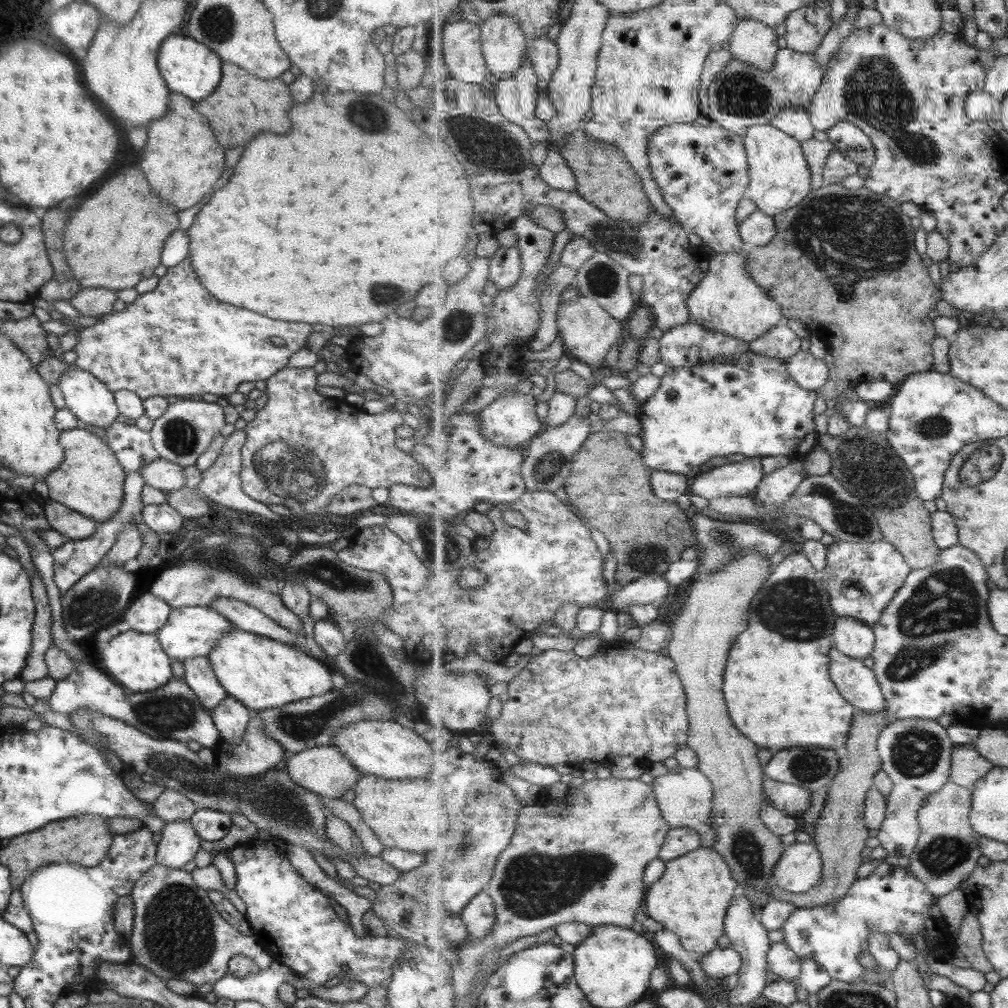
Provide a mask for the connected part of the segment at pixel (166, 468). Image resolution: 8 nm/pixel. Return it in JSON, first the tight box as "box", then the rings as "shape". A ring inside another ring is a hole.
{"box":[139,459,184,491],"shape":[[[157,459],[143,465],[139,472],[145,484],[159,491],[175,491],[184,487],[184,466],[165,460]]]}

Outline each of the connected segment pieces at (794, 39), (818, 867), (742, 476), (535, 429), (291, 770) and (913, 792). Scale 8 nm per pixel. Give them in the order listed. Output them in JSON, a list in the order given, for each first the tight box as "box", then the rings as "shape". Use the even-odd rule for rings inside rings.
[{"box":[785,8,833,53],"shape":[[[809,8],[797,10],[790,14],[786,20],[785,39],[787,47],[801,53],[815,53],[826,38],[833,22],[829,12],[825,16],[825,22],[821,18],[821,24],[811,24],[807,20],[807,10]]]},{"box":[773,842,823,894],"shape":[[[795,842],[787,846],[774,866],[773,882],[801,894],[819,885],[823,878],[823,859],[815,842]]]},{"box":[691,457,764,502],"shape":[[[754,457],[697,475],[692,482],[691,493],[708,502],[715,498],[752,496],[764,479],[761,459]]]},{"box":[481,394,543,446],"shape":[[[507,394],[495,399],[481,412],[482,434],[498,446],[524,446],[543,430],[532,395]]]},{"box":[283,744,361,799],"shape":[[[330,744],[314,746],[293,753],[288,758],[283,770],[289,774],[291,782],[326,799],[341,797],[349,787],[361,778],[359,771]]]},{"box":[876,718,954,856],"shape":[[[907,718],[889,722],[878,738],[878,751],[882,758],[882,770],[894,782],[892,793],[888,796],[886,820],[878,829],[876,838],[888,856],[907,856],[913,854],[919,842],[922,828],[918,819],[919,809],[926,804],[926,798],[941,790],[949,781],[953,770],[954,742],[945,726],[933,719]]]}]

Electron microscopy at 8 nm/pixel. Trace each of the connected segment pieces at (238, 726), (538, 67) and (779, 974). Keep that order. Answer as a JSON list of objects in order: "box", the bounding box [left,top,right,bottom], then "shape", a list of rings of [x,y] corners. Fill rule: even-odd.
[{"box":[210,696,249,746],"shape":[[[226,696],[212,710],[210,717],[217,729],[220,740],[225,744],[237,746],[249,722],[249,709],[231,696]]]},{"box":[527,37,560,83],"shape":[[[547,37],[535,38],[529,41],[527,58],[532,62],[537,78],[551,83],[560,65],[559,48],[556,42]]]},{"box":[768,940,802,983],"shape":[[[785,940],[782,942],[772,942],[770,951],[768,952],[768,967],[772,979],[782,979],[797,983],[802,974],[802,959],[795,951],[790,949],[790,946],[785,942]]]}]

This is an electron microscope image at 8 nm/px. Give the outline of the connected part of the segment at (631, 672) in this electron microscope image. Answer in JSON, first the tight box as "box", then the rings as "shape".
{"box":[489,645,690,772],"shape":[[[607,645],[600,647],[597,654],[593,657],[582,658],[577,656],[573,651],[564,650],[546,650],[540,655],[533,658],[526,666],[515,675],[508,685],[509,699],[502,705],[502,711],[497,719],[491,721],[489,733],[495,738],[496,745],[504,745],[508,747],[521,760],[528,763],[539,763],[555,767],[557,764],[572,764],[578,767],[582,762],[593,761],[601,765],[607,765],[611,768],[617,756],[631,755],[644,766],[645,772],[651,764],[663,764],[668,758],[674,756],[679,749],[682,749],[689,742],[690,717],[687,714],[688,698],[684,689],[682,679],[679,678],[676,662],[669,655],[661,654],[660,651],[651,652],[650,650],[641,650],[636,648],[614,648]]]}

